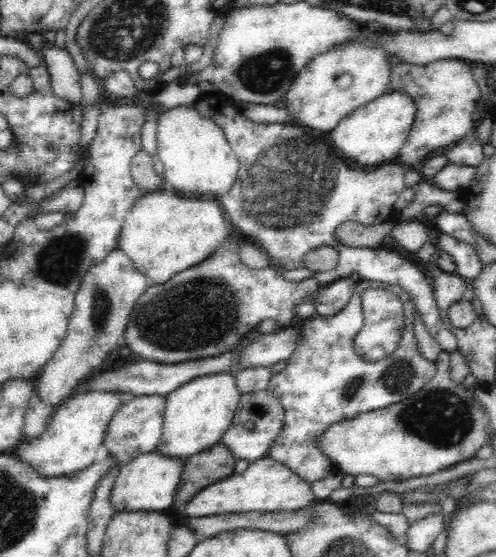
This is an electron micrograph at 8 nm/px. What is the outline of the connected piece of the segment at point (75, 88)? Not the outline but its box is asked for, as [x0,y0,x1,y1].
[40,44,81,104]

